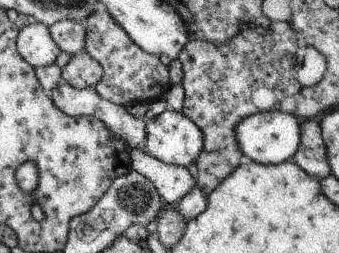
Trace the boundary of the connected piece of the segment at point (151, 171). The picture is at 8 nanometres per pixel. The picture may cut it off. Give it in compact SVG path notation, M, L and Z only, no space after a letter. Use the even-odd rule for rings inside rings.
M143 148L132 152L130 167L157 188L165 205L176 205L197 185L197 179L186 167L163 163L147 154Z

